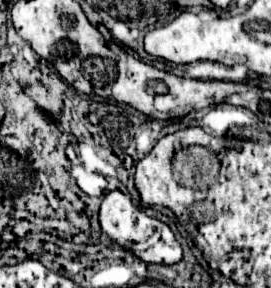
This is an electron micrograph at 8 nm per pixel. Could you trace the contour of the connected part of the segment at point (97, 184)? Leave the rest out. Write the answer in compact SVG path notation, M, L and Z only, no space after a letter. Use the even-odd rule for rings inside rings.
M72 166L70 170L72 178L76 180L76 184L88 194L88 196L102 196L106 190L106 178L96 174L96 172L88 172L84 166Z

